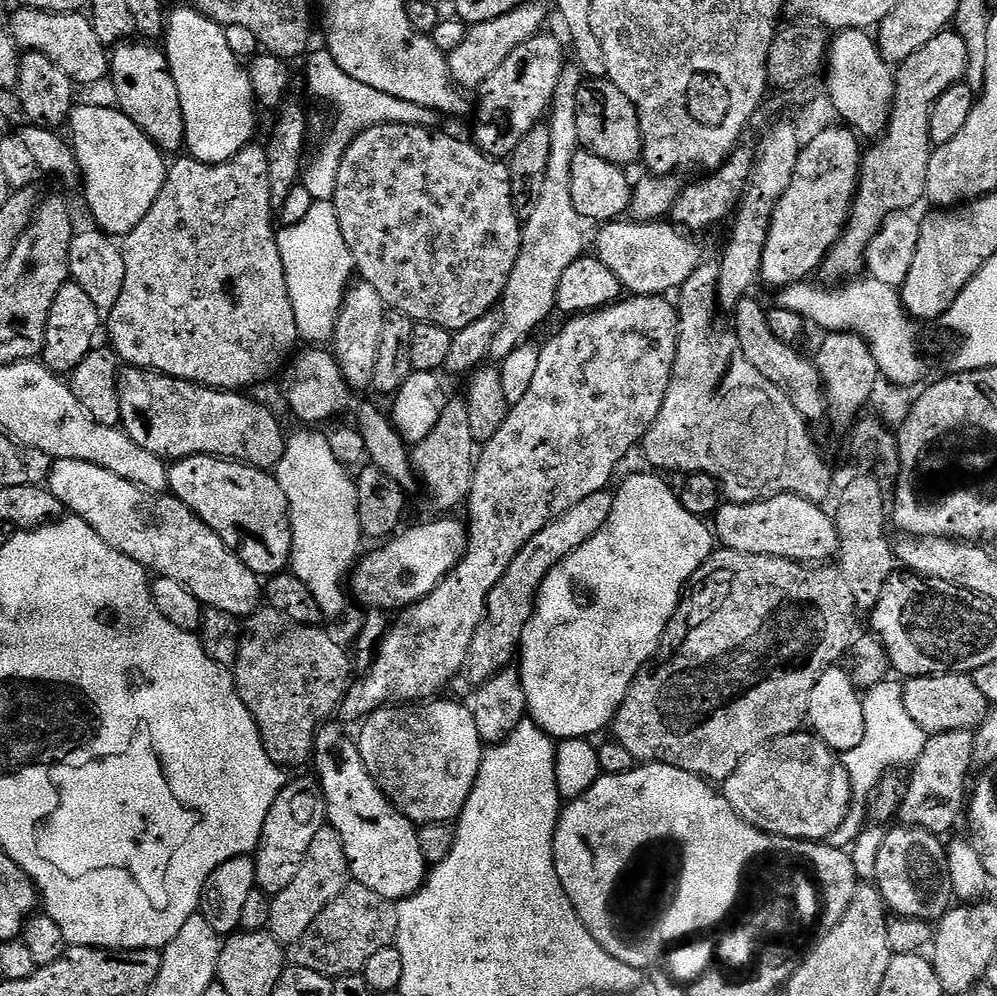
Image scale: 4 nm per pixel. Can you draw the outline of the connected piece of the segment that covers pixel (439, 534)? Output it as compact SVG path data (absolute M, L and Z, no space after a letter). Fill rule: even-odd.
M436 519L440 520L428 520L413 528L405 527L399 534L381 543L377 552L366 558L364 556L350 572L351 595L353 592L372 610L403 610L409 604L426 598L426 594L430 594L430 590L434 590L434 586L438 586L438 582L446 579L448 572L456 568L468 546L468 529L463 519Z

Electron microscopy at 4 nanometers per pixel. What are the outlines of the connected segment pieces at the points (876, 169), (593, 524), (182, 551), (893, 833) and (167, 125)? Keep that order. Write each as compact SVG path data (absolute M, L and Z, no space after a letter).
M945 30L940 32L918 54L910 54L895 69L896 89L892 99L892 113L888 119L888 125L884 127L884 132L875 141L872 149L863 153L860 162L860 180L856 183L856 197L852 200L852 213L848 215L848 225L844 228L844 233L838 238L838 242L826 254L822 265L823 279L828 282L847 282L859 277L865 271L864 251L870 246L874 234L884 225L884 220L890 218L895 212L907 212L915 209L915 204L919 200L925 199L926 190L926 170L930 170L930 158L934 148L930 138L930 110L939 95L945 90L950 90L950 86L961 83L966 74L966 42L955 30Z
M605 490L598 494L590 494L590 498L582 498L578 506L570 506L566 514L554 518L506 566L506 574L498 578L498 584L494 590L490 590L490 596L486 598L486 614L482 622L478 622L478 630L474 630L474 638L470 641L470 654L466 665L466 677L469 685L475 686L494 678L494 674L501 672L503 668L513 663L520 647L522 630L529 618L536 613L536 595L540 593L542 582L562 558L569 556L582 542L590 542L602 526L606 526L606 518L610 518L613 493Z
M74 458L53 460L52 469L46 481L46 487L54 498L58 498L61 509L67 510L79 520L85 520L92 529L114 550L126 554L126 558L134 558L142 567L147 568L153 577L174 578L198 598L205 609L217 608L226 610L226 614L234 614L238 618L247 618L257 611L262 604L262 580L255 572L251 572L230 549L183 504L177 496L148 492L134 482L111 473L102 466L94 466L90 462L78 462Z
M899 827L887 829L889 832L885 834L884 841L876 852L874 887L880 891L885 905L895 915L929 922L939 921L954 904L945 841L935 832Z
M121 42L115 45L110 52L110 81L112 80L112 88L116 91L115 107L136 123L164 154L170 154L185 147L182 104L179 102L178 87L168 69L165 49L160 46L155 48L152 44L155 43Z

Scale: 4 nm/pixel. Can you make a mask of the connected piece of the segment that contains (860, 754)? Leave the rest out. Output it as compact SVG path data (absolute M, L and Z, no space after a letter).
M889 678L865 691L863 695L863 736L858 746L843 753L844 768L851 780L852 809L847 812L842 826L829 837L828 844L834 848L852 845L868 824L868 800L882 777L891 773L896 766L914 764L925 749L929 735L914 722L906 711L903 685Z

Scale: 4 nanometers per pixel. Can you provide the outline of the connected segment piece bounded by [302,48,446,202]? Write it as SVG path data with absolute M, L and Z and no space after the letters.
M326 48L311 51L306 57L304 76L309 90L322 100L329 102L338 110L334 124L321 144L316 159L307 163L302 174L302 183L306 186L310 196L318 201L333 201L336 192L339 191L339 179L342 158L346 150L356 140L358 134L373 128L376 125L416 125L419 128L441 129L446 118L441 112L430 107L418 105L418 103L403 101L394 95L385 94L375 90L372 86L363 85L358 79L346 74L338 62L334 61L333 55Z

